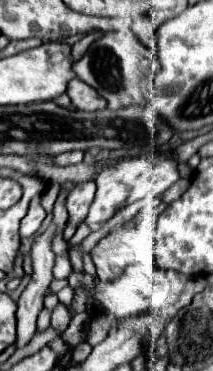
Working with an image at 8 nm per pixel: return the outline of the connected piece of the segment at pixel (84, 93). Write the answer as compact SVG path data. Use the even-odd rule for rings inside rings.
M78 78L70 80L68 96L78 110L102 110L102 108L106 108L106 100L102 96L98 96L98 92L94 88L90 88L88 84L84 84Z

